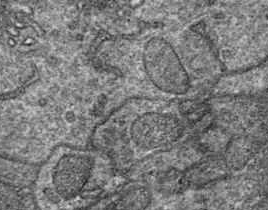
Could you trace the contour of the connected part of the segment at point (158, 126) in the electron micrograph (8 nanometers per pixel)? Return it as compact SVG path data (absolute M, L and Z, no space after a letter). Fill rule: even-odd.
M130 98L94 129L91 146L106 153L121 172L148 156L193 138L191 123L180 111L180 101Z

